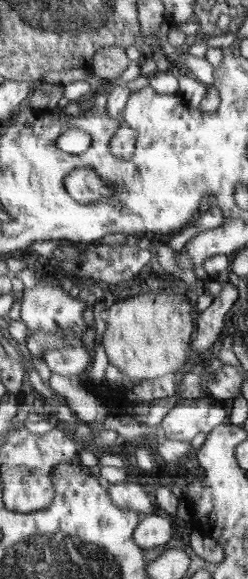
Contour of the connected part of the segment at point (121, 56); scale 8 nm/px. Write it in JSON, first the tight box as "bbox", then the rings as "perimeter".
{"bbox":[92,46,130,83],"perimeter":[[[106,46],[96,54],[92,72],[104,83],[120,78],[128,70],[128,66],[130,58],[124,47]]]}

